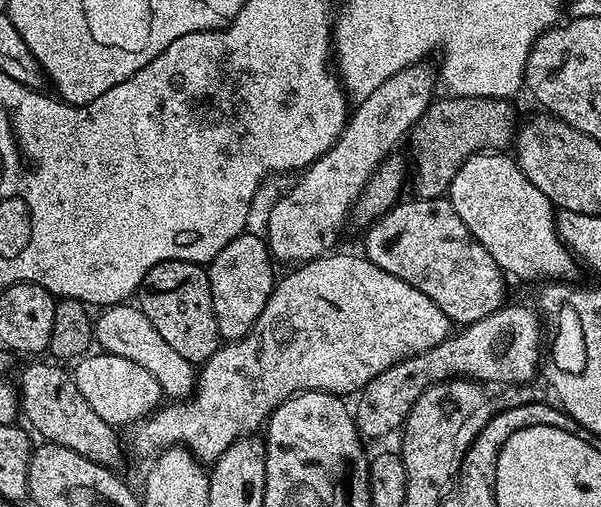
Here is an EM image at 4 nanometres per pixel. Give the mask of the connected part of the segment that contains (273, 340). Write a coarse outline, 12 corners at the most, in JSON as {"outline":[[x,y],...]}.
{"outline":[[362,254],[280,278],[135,451],[210,465],[303,391],[354,396],[453,324]]}

